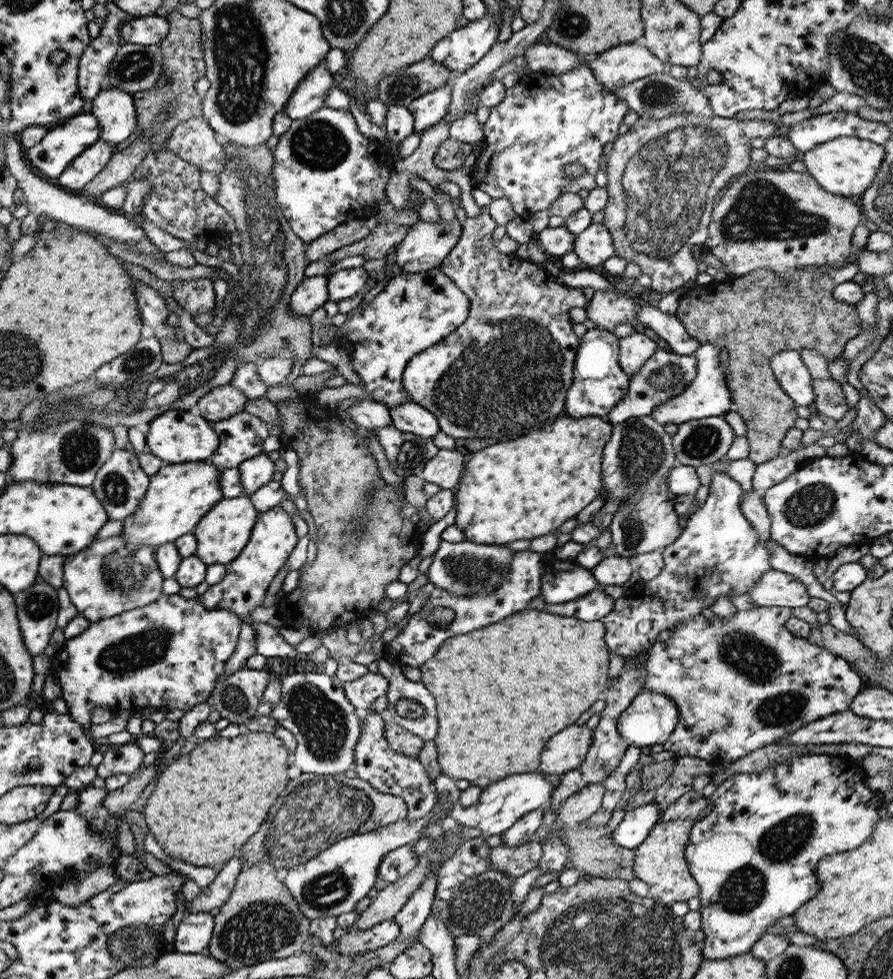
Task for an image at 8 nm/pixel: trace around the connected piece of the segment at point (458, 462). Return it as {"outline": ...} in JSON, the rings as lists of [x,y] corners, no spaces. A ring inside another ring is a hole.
{"outline":[[[438,449],[425,464],[420,474],[424,480],[437,484],[441,489],[455,489],[464,468],[464,455],[457,449]]]}

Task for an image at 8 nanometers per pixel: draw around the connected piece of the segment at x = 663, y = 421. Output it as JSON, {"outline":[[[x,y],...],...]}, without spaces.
{"outline":[[[701,344],[693,354],[697,360],[697,375],[694,380],[683,390],[678,397],[669,398],[659,404],[652,412],[651,417],[658,425],[683,424],[689,420],[698,420],[709,416],[724,416],[733,410],[730,391],[726,386],[725,372],[720,371],[721,347],[714,344]]]}

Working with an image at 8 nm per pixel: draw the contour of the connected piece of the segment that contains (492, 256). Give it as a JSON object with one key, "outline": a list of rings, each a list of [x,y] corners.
{"outline":[[[480,208],[480,216],[477,218],[466,218],[462,221],[463,229],[459,241],[454,248],[446,255],[439,269],[458,286],[470,299],[471,305],[468,318],[453,333],[446,335],[440,342],[434,344],[429,349],[423,350],[420,354],[415,354],[404,367],[402,373],[402,386],[413,403],[423,406],[429,410],[440,423],[440,428],[452,438],[481,438],[495,439],[497,442],[516,440],[526,436],[535,430],[544,428],[546,424],[554,423],[558,416],[564,412],[564,403],[567,390],[573,381],[573,370],[577,348],[579,347],[579,337],[572,330],[571,310],[585,306],[586,297],[582,289],[572,289],[558,283],[556,277],[550,274],[544,267],[534,263],[529,259],[522,259],[516,254],[500,253],[494,246],[492,234],[496,230],[496,222],[490,217],[488,208]]]}

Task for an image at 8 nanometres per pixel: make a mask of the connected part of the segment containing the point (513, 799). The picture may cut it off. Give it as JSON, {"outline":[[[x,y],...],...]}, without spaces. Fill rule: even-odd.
{"outline":[[[540,771],[510,775],[502,780],[491,782],[487,787],[483,788],[479,801],[474,806],[468,808],[464,808],[459,803],[456,782],[450,776],[446,776],[446,774],[438,776],[435,780],[435,789],[440,801],[447,800],[447,802],[453,802],[450,814],[457,820],[458,824],[482,830],[484,838],[504,834],[525,814],[536,810],[544,802],[547,802],[553,793],[552,783]]]}

